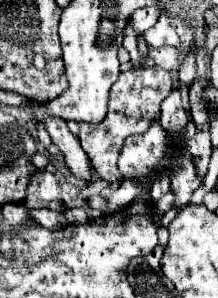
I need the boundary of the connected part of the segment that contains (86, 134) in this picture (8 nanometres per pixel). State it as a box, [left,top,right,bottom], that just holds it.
[80,67,172,183]

